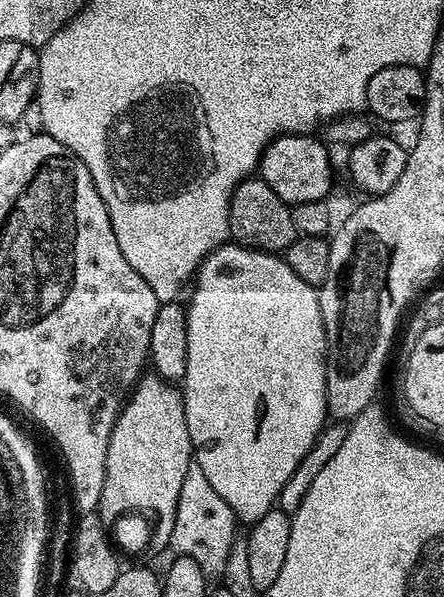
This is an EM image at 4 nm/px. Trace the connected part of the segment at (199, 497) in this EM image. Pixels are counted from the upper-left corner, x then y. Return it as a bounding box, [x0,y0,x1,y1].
[169,461,238,578]

